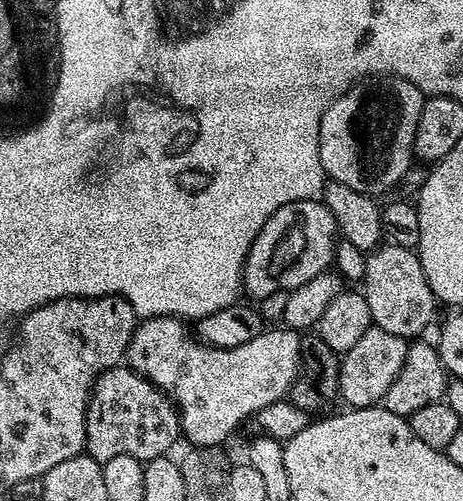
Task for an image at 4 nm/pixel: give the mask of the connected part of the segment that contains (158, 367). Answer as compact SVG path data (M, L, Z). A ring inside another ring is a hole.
M167 316L165 318L147 318L139 321L137 328L134 330L134 335L130 337L130 343L126 349L126 356L124 359L125 365L129 366L131 370L139 374L141 378L146 378L153 386L157 386L163 394L169 396L174 405L178 408L178 420L180 423L180 434L183 439L187 438L189 445L194 448L218 448L222 445L221 442L237 428L241 422L249 423L255 414L260 413L264 408L268 408L268 404L276 404L283 401L290 393L290 386L298 378L298 372L302 364L302 338L299 331L288 330L285 328L266 328L260 336L256 336L256 340L248 340L248 344L240 344L235 350L221 350L219 346L208 346L205 342L199 340L192 333L185 321L181 318Z

